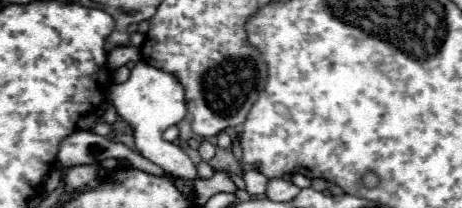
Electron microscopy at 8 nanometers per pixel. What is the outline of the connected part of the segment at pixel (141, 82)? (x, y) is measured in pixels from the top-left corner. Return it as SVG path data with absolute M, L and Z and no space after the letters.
M137 62L135 68L131 70L131 76L127 82L111 86L109 100L115 106L117 114L133 130L135 146L137 151L141 152L141 156L145 156L147 160L165 168L173 176L187 178L187 180L197 178L197 166L189 160L189 156L180 147L162 139L163 132L169 126L181 122L187 114L185 92L183 92L183 86L177 82L175 76L171 76L163 70L157 70L145 62Z

